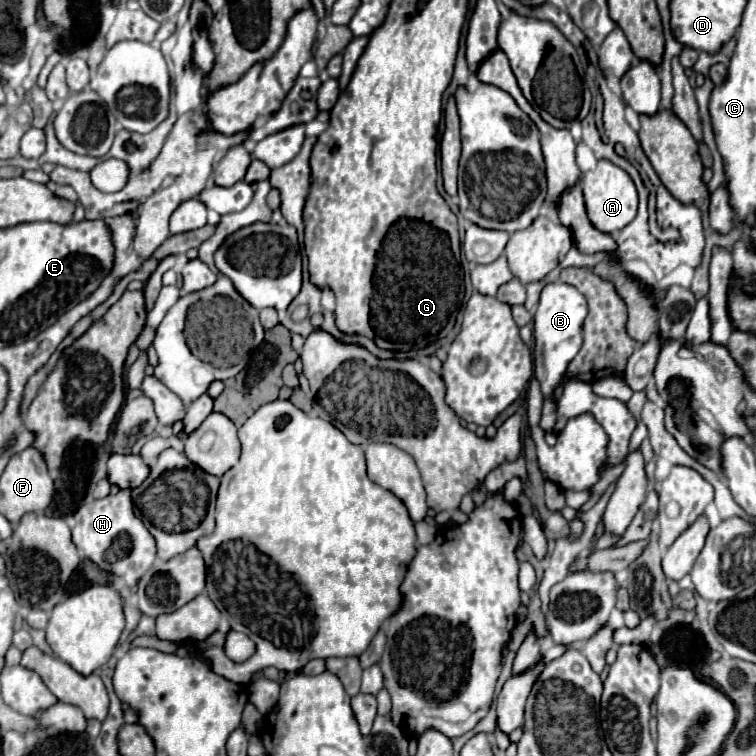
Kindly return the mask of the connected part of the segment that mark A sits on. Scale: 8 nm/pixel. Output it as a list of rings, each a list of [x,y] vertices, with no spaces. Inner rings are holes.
[[[600,160],[594,170],[586,172],[584,178],[580,180],[580,186],[584,190],[588,218],[596,230],[600,230],[604,234],[612,234],[616,230],[622,230],[626,224],[630,224],[634,220],[636,208],[638,208],[636,186],[634,186],[632,178],[622,168],[612,164],[610,160]]]

